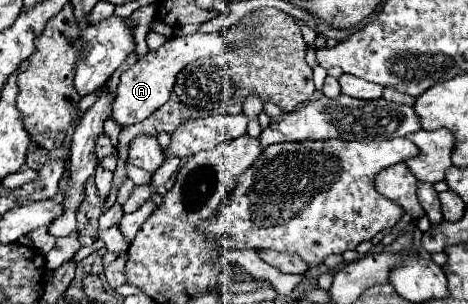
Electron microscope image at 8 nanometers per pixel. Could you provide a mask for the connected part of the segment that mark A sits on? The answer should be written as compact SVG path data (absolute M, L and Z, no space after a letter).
M190 34L190 36L174 36L172 40L164 42L158 50L148 52L134 66L130 66L126 72L122 72L120 84L116 90L116 100L112 106L112 120L120 128L146 120L154 110L158 110L162 104L166 104L166 100L172 94L176 74L186 64L190 64L192 60L198 60L198 58L216 56L216 54L224 52L226 44L228 42L222 40L220 34Z

